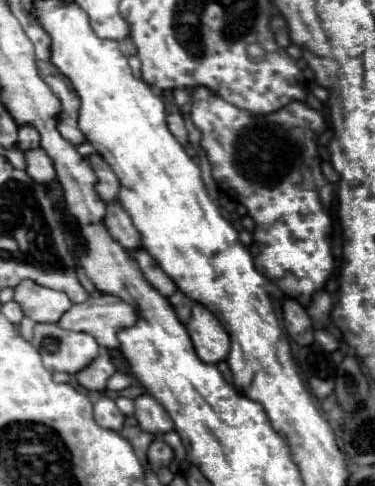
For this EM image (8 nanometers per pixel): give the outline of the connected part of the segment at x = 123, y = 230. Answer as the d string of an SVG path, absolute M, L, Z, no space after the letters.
M118 202L106 204L104 224L106 224L110 236L112 236L120 246L124 246L126 250L140 248L140 234L136 232L136 228L134 228L128 212L126 212Z

